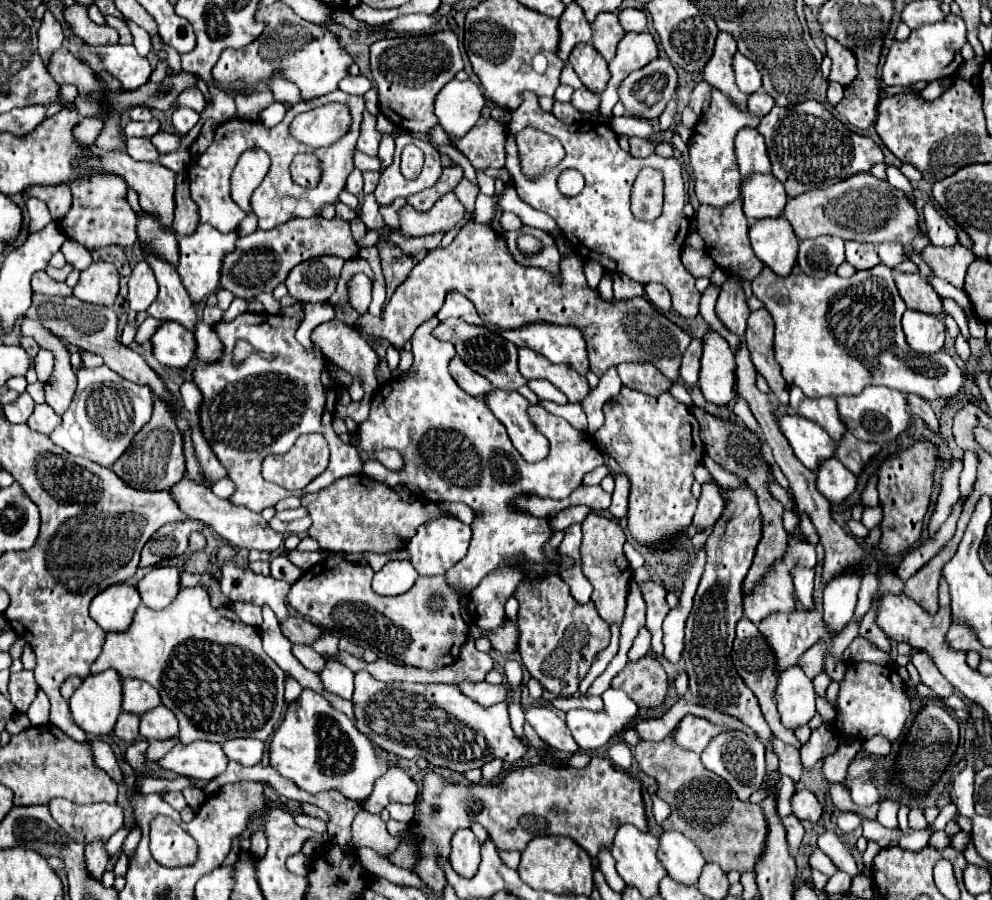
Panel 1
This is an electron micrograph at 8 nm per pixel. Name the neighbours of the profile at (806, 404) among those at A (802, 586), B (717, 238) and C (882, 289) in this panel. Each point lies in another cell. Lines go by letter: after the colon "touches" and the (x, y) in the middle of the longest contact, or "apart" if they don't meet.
A: apart
B: apart
C: touches (809, 396)

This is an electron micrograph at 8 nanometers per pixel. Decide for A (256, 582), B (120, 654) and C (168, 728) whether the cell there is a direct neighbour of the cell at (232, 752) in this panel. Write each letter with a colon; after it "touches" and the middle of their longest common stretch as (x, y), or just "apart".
A: apart
B: touches (245, 737)
C: apart

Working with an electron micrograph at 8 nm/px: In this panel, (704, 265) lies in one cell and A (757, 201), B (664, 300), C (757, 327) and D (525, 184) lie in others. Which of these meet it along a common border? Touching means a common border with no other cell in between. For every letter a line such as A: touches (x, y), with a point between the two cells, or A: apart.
A: apart
B: apart
C: apart
D: touches (684, 265)

